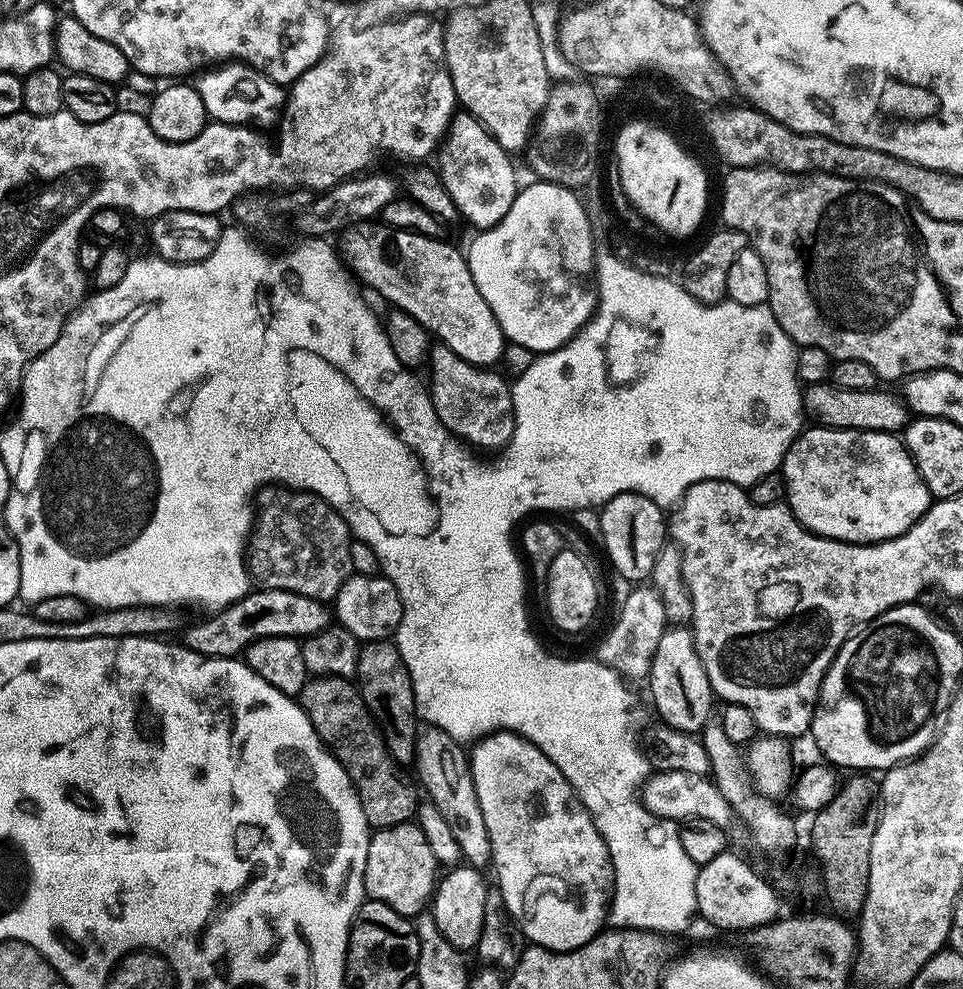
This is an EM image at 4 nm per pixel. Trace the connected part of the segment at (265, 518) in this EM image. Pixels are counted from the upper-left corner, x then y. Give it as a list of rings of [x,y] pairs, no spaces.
[[[284,490],[281,491],[281,496],[276,496],[264,509],[259,509],[258,515],[254,520],[254,527],[250,541],[246,546],[246,567],[253,577],[256,576],[261,580],[261,585],[264,588],[277,588],[278,590],[286,590],[294,594],[302,594],[306,598],[314,598],[315,600],[322,600],[325,602],[335,601],[338,590],[342,590],[342,586],[354,575],[352,571],[352,563],[350,562],[350,546],[353,542],[352,531],[348,529],[348,523],[340,517],[337,512],[330,507],[330,505],[318,496],[314,496],[308,492],[299,490]]]

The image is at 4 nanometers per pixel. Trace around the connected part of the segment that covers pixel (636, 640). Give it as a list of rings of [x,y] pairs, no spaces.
[[[636,586],[632,593],[624,600],[620,608],[620,617],[616,625],[604,636],[600,644],[598,659],[601,664],[608,664],[615,672],[641,672],[647,674],[652,671],[654,650],[658,650],[658,638],[662,638],[665,628],[670,621],[664,609],[664,598],[652,586]]]

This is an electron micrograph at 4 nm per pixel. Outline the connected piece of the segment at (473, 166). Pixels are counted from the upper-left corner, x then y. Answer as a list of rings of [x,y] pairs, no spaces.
[[[463,110],[454,118],[454,127],[446,138],[443,152],[438,165],[440,180],[450,198],[454,198],[454,206],[461,217],[465,221],[468,219],[476,230],[494,227],[510,210],[518,191],[513,157],[505,148],[498,146],[498,142],[481,126],[479,120]]]

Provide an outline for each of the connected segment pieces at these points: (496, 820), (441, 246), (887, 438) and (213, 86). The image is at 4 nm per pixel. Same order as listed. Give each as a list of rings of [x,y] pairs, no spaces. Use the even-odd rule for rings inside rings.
[[[503,730],[489,732],[480,736],[471,747],[473,748],[470,748],[470,767],[474,778],[474,790],[478,794],[478,806],[482,806],[482,818],[486,818],[486,830],[490,834],[492,864],[494,869],[496,868],[497,874],[500,875],[498,887],[506,902],[508,912],[516,921],[517,928],[520,929],[521,937],[529,945],[548,948],[552,952],[572,952],[576,948],[581,948],[586,942],[593,940],[605,927],[612,898],[614,870],[612,869],[610,850],[606,846],[602,834],[598,834],[592,816],[584,809],[584,804],[576,796],[576,791],[572,789],[567,778],[560,773],[558,766],[554,766],[554,762],[550,762],[550,758],[546,758],[546,754],[542,754],[542,750],[530,743],[524,736],[519,736],[517,732]]]
[[[383,222],[357,223],[349,227],[343,236],[342,256],[347,265],[349,262],[357,276],[382,299],[389,300],[393,309],[413,316],[439,343],[454,350],[458,358],[481,366],[496,366],[499,360],[501,363],[506,352],[504,332],[498,326],[490,306],[486,306],[486,298],[478,294],[478,286],[474,286],[474,278],[470,274],[467,255],[461,249],[459,252],[454,245],[447,244],[444,238],[424,236],[420,232],[405,232],[403,228],[390,228]]]
[[[808,426],[801,431],[795,442],[790,446],[782,465],[784,477],[784,495],[789,510],[794,514],[796,521],[803,528],[817,532],[831,540],[845,540],[848,544],[878,544],[881,540],[892,540],[896,536],[904,536],[910,526],[914,526],[928,513],[934,503],[934,497],[929,492],[926,482],[913,462],[912,456],[904,446],[904,441],[899,435],[890,432],[871,432],[870,430],[846,430],[845,428],[822,428]]]
[[[228,62],[223,66],[209,67],[200,74],[201,76],[194,80],[194,87],[213,121],[256,126],[259,125],[259,120],[267,118],[268,112],[274,111],[275,108],[276,111],[283,109],[286,99],[285,89],[249,64]]]

